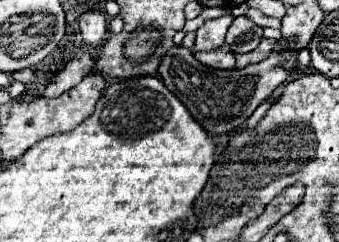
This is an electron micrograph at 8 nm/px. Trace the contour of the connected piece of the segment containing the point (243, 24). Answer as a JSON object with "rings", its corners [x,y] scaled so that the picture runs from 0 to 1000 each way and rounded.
{"rings":[[[702,66],[673,116],[667,182],[690,223],[726,223],[761,190],[767,157],[773,157],[773,116],[755,107],[726,66]]]}

